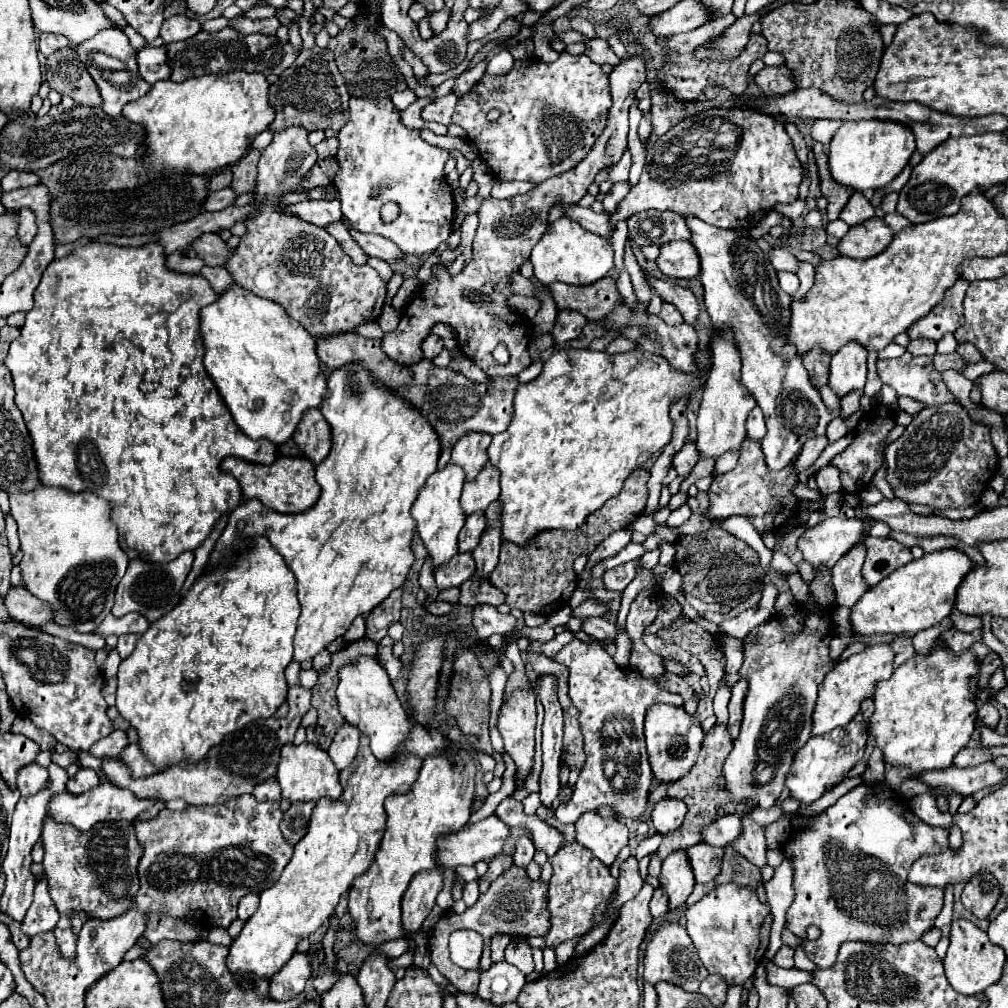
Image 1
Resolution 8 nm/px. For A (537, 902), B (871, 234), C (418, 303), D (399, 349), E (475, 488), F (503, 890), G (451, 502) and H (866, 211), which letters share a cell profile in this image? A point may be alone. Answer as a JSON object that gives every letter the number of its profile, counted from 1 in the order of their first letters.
{"A":1,"B":2,"C":3,"D":3,"E":4,"F":1,"G":5,"H":6}

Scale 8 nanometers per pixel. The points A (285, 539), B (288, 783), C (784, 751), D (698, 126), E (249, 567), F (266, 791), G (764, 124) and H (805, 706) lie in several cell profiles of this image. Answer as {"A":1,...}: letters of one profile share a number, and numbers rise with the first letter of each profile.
{"A":1,"B":2,"C":3,"D":4,"E":5,"F":6,"G":4,"H":3}

